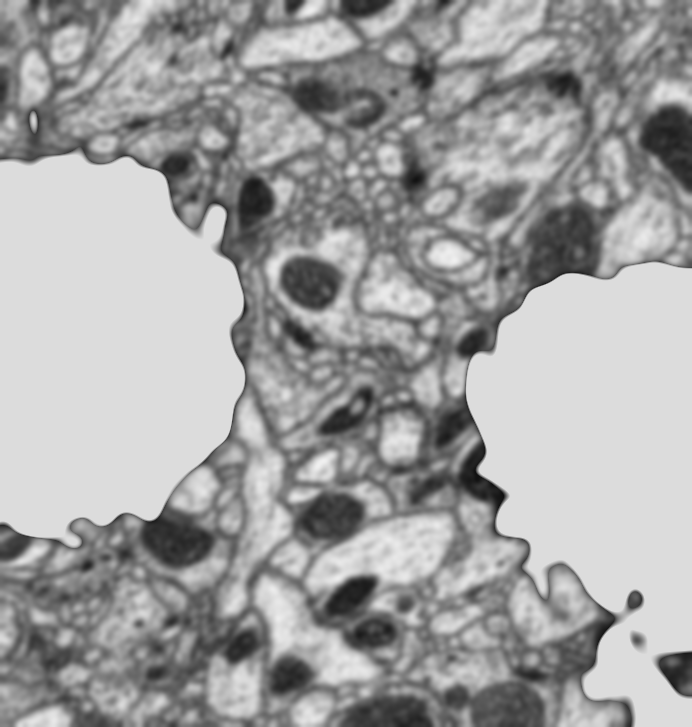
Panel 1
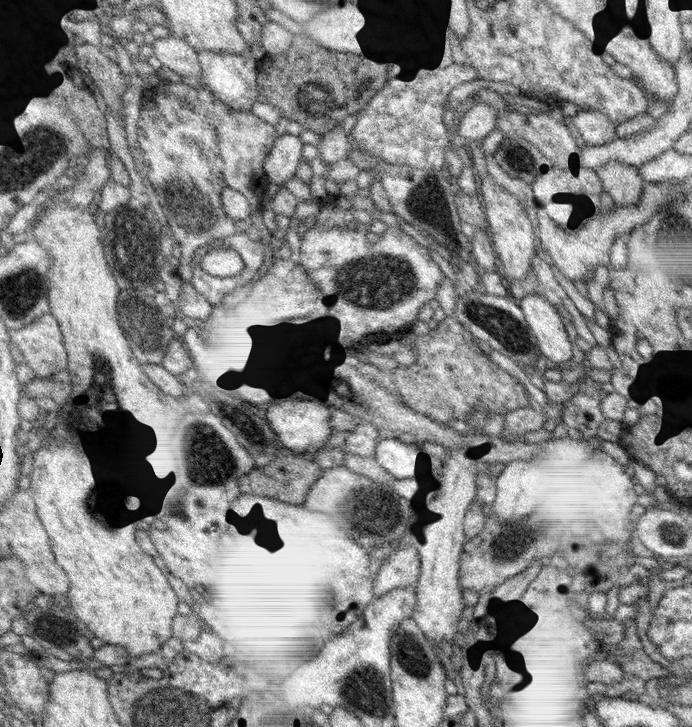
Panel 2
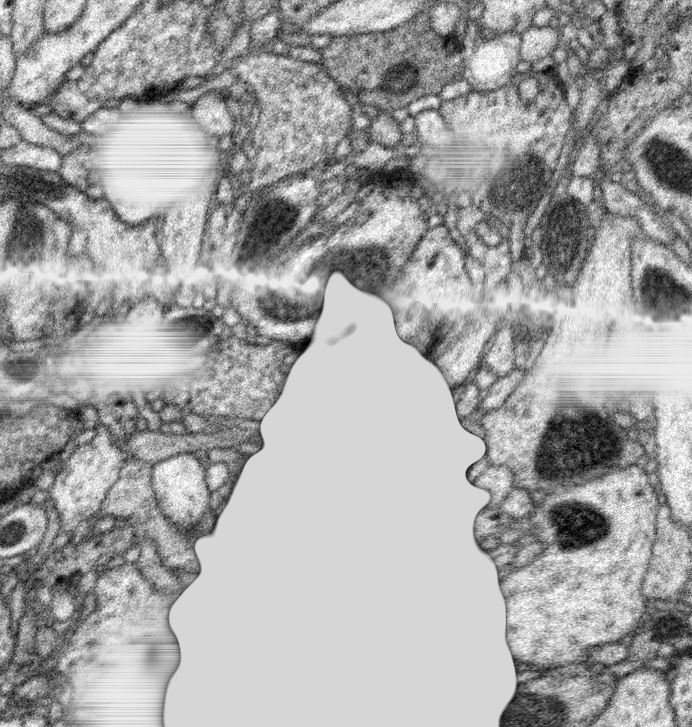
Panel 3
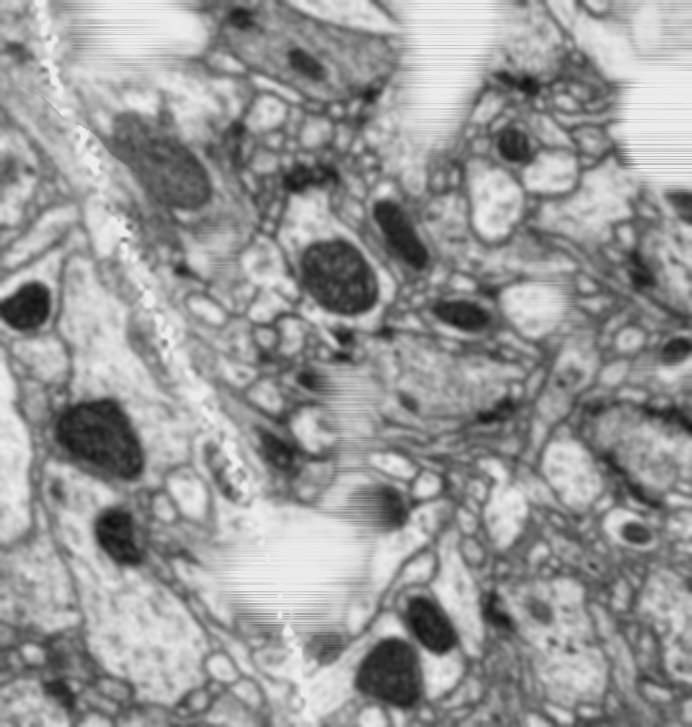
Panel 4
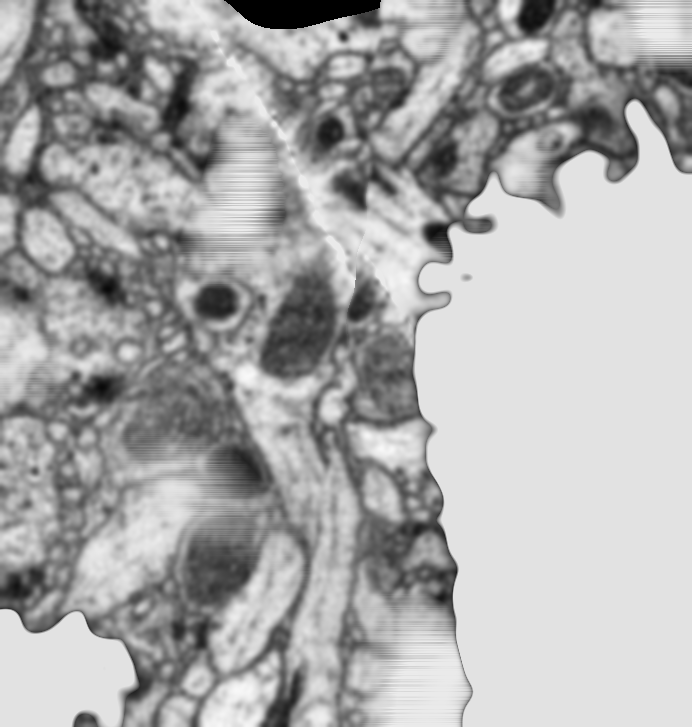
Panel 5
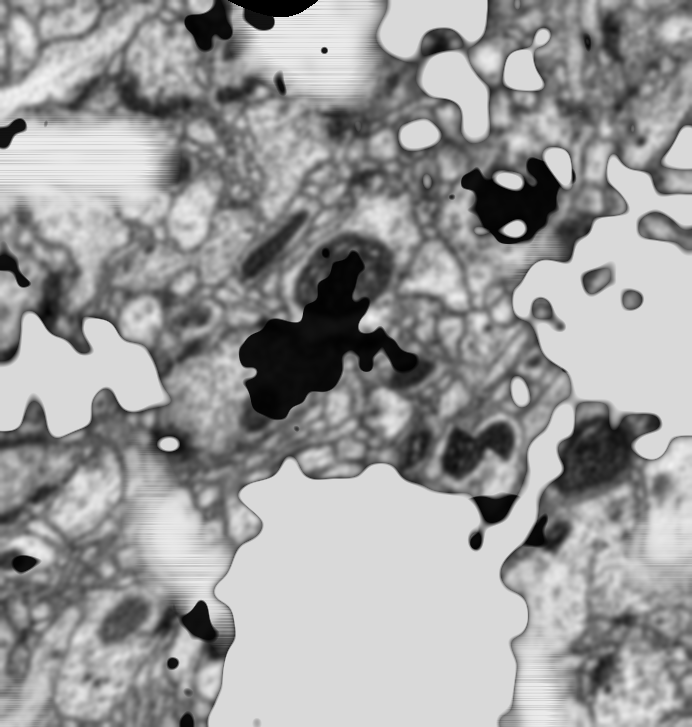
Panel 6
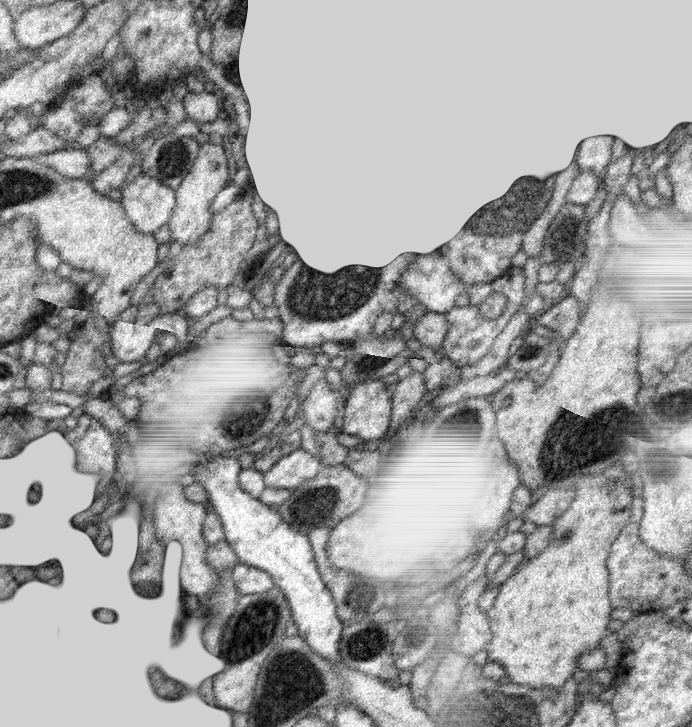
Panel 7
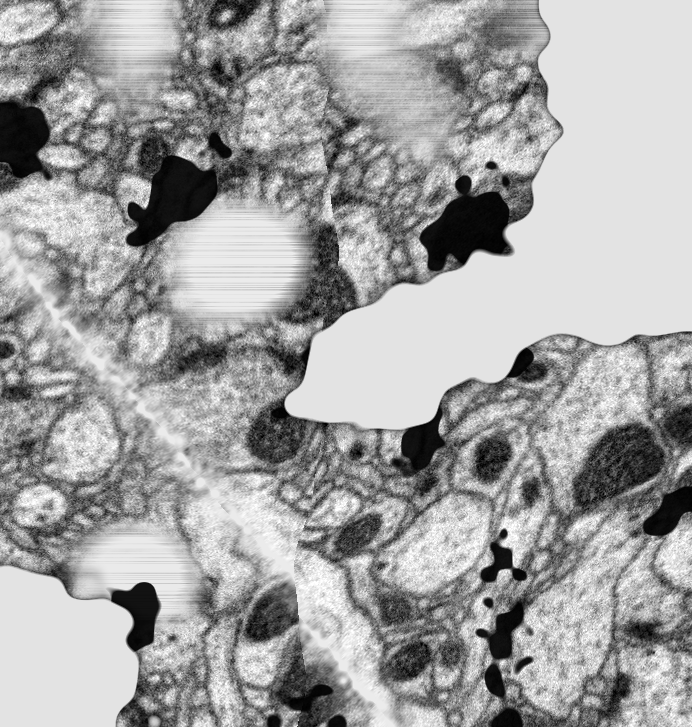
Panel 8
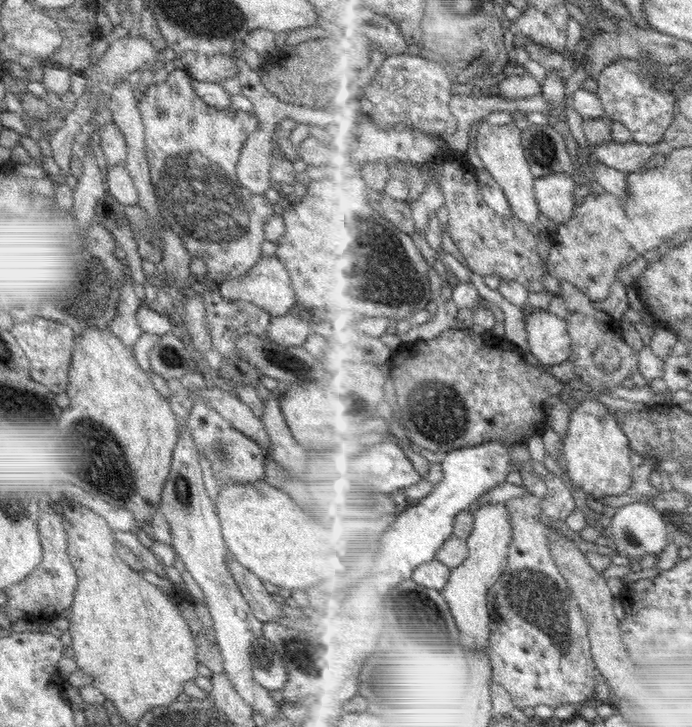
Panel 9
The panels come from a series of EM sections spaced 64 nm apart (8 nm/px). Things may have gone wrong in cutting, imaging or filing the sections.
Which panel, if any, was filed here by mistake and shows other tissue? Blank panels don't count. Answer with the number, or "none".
5

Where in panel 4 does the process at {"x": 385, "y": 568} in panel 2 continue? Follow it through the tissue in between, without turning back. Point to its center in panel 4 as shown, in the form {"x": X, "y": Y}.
{"x": 420, "y": 571}

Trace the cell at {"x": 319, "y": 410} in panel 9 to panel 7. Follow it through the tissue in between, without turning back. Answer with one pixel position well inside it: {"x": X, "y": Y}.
{"x": 365, "y": 411}

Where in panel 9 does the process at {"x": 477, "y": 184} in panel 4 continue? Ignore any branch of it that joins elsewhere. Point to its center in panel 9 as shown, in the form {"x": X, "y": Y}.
{"x": 498, "y": 149}

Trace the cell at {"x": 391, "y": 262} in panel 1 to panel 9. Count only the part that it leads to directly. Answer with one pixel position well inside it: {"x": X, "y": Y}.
{"x": 268, "y": 284}

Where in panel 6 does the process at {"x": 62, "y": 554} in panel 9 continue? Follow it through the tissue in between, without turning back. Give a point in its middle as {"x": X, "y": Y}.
{"x": 620, "y": 585}

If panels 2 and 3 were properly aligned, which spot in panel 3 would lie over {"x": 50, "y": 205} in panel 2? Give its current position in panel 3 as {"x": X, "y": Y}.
{"x": 641, "y": 211}

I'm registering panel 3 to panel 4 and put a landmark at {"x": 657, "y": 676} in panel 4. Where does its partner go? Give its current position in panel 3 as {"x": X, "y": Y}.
{"x": 18, "y": 675}

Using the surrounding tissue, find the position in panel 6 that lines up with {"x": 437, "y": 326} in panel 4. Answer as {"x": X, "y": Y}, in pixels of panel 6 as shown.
{"x": 214, "y": 325}

